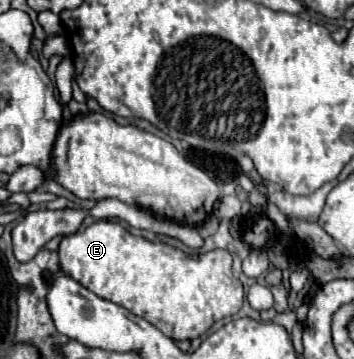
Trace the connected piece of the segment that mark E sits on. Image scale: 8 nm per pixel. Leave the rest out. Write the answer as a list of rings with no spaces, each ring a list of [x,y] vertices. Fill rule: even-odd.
[[[97,220],[83,232],[65,236],[59,244],[57,254],[63,274],[77,280],[97,296],[121,304],[135,316],[147,318],[149,324],[173,340],[191,340],[203,336],[215,322],[237,314],[243,306],[243,286],[233,276],[233,258],[227,250],[221,248],[203,254],[203,258],[191,258],[189,254],[165,242],[151,242],[143,236],[133,236],[117,222]]]

